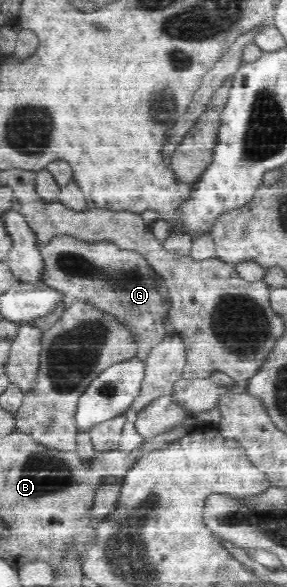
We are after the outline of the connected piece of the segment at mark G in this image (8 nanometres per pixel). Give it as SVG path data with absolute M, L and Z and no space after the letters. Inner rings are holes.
M72 236L51 239L41 252L46 262L47 288L89 303L123 327L130 334L138 359L144 362L152 346L167 336L172 294L168 289L160 292L161 276L143 254L120 249L110 242L88 243Z

